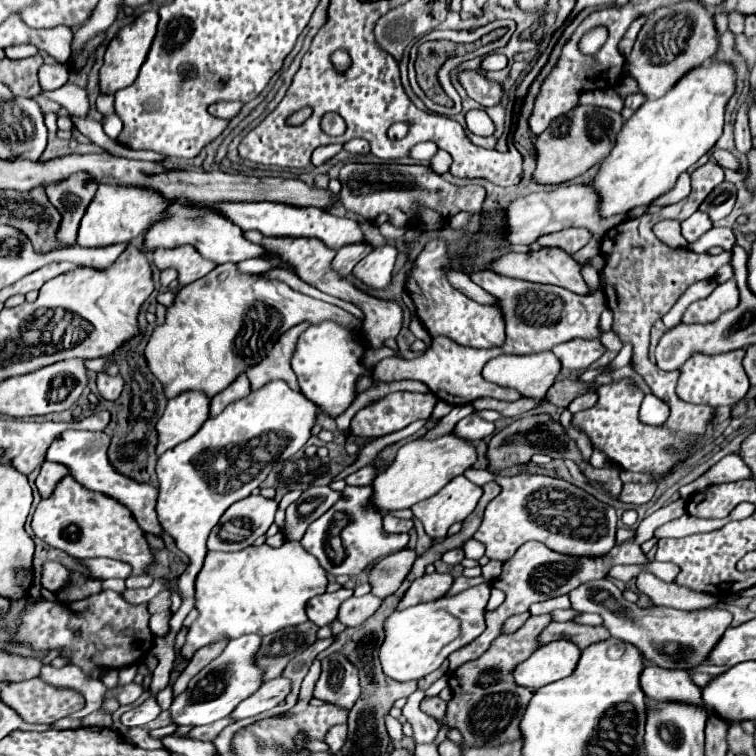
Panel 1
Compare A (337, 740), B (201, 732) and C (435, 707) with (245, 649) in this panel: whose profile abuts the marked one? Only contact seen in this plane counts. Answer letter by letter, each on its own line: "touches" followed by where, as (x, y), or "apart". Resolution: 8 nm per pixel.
A: apart
B: touches (212, 722)
C: apart

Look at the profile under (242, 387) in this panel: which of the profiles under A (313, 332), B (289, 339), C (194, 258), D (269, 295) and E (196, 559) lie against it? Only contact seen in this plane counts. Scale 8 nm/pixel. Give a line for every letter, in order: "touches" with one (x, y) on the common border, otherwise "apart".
A: apart
B: touches (249, 381)
C: apart
D: touches (228, 384)
E: touches (231, 403)

